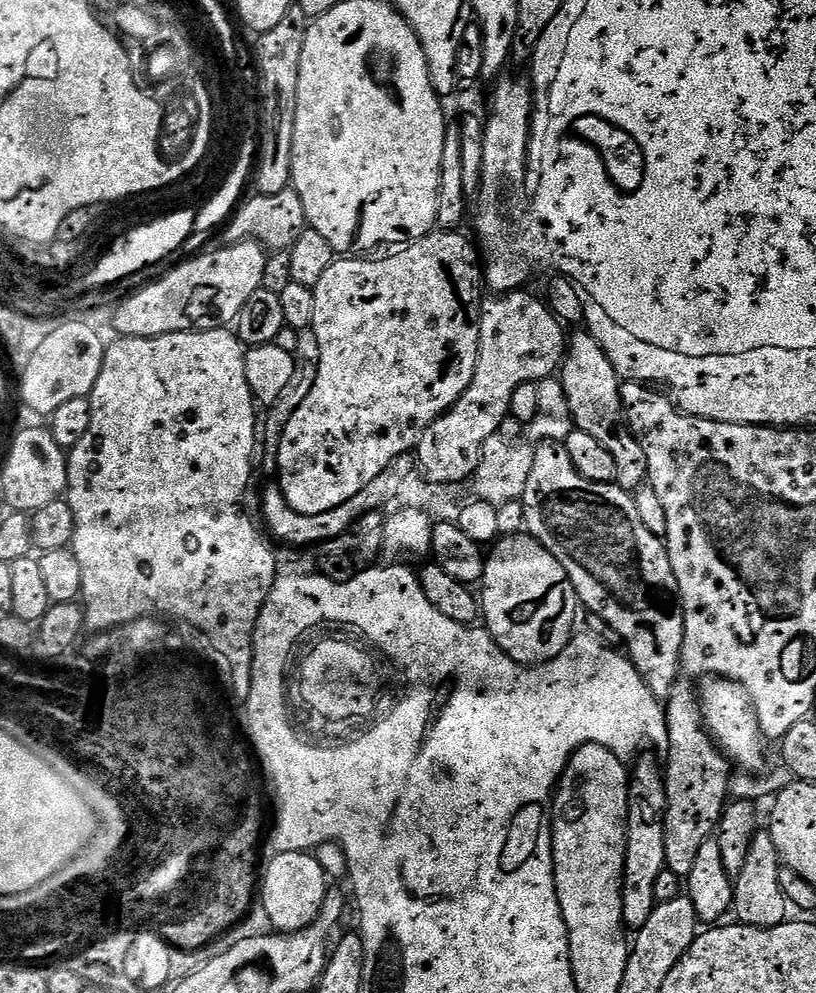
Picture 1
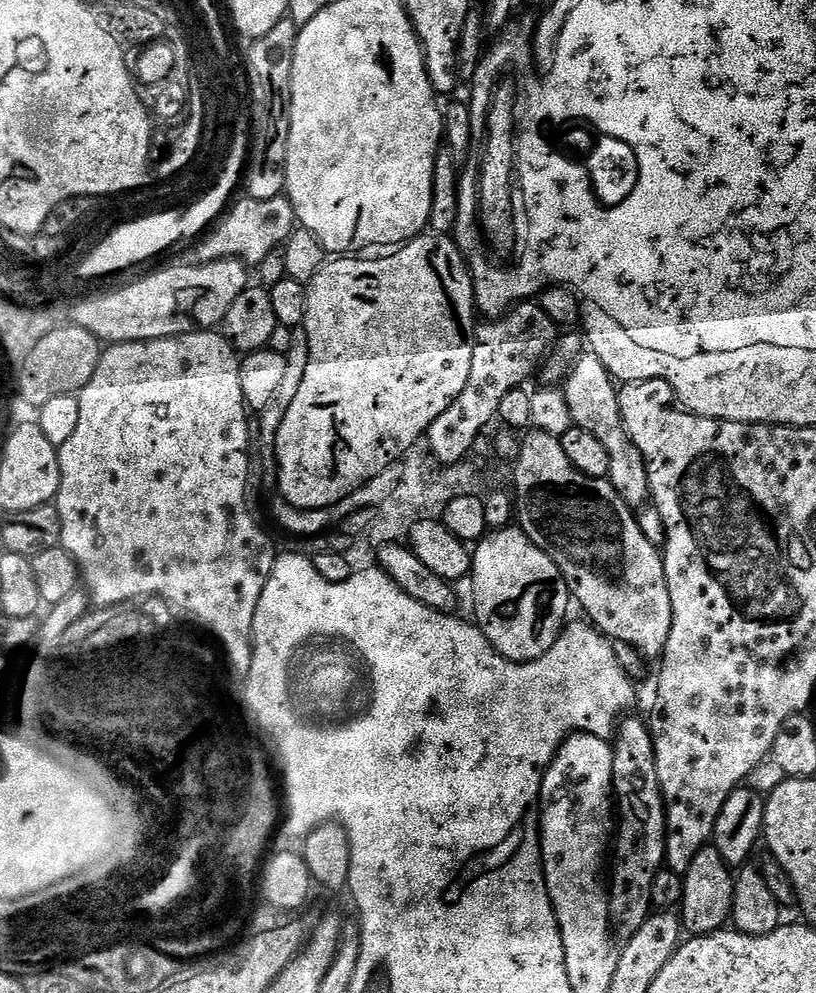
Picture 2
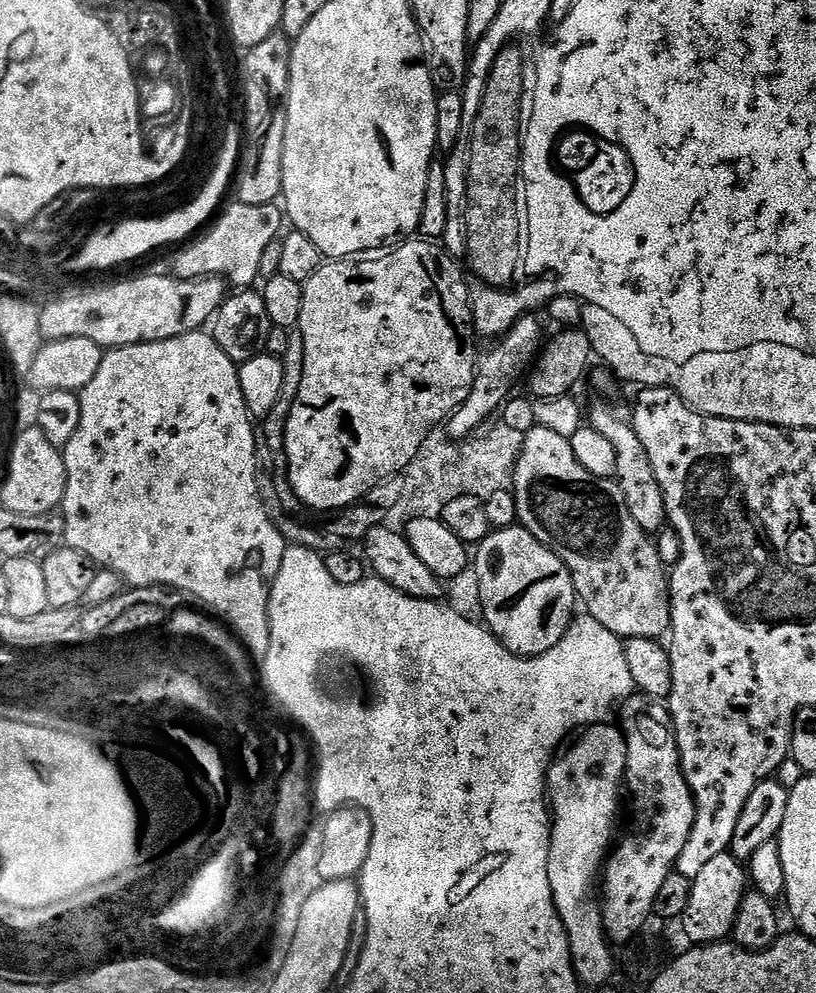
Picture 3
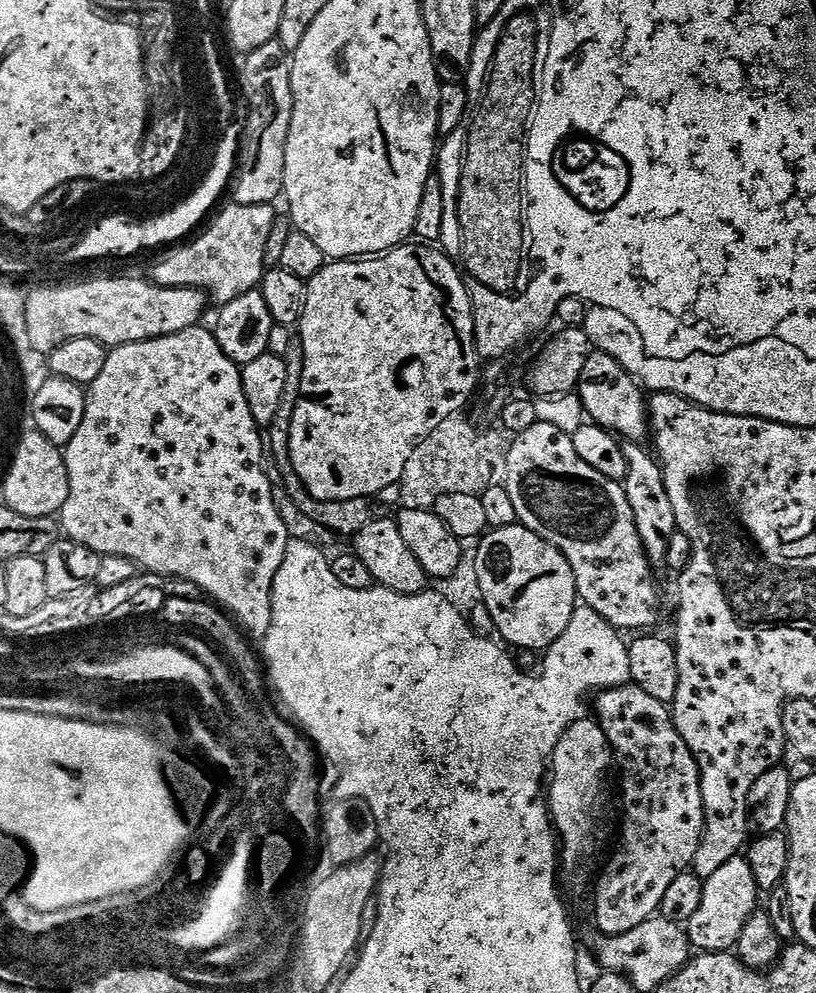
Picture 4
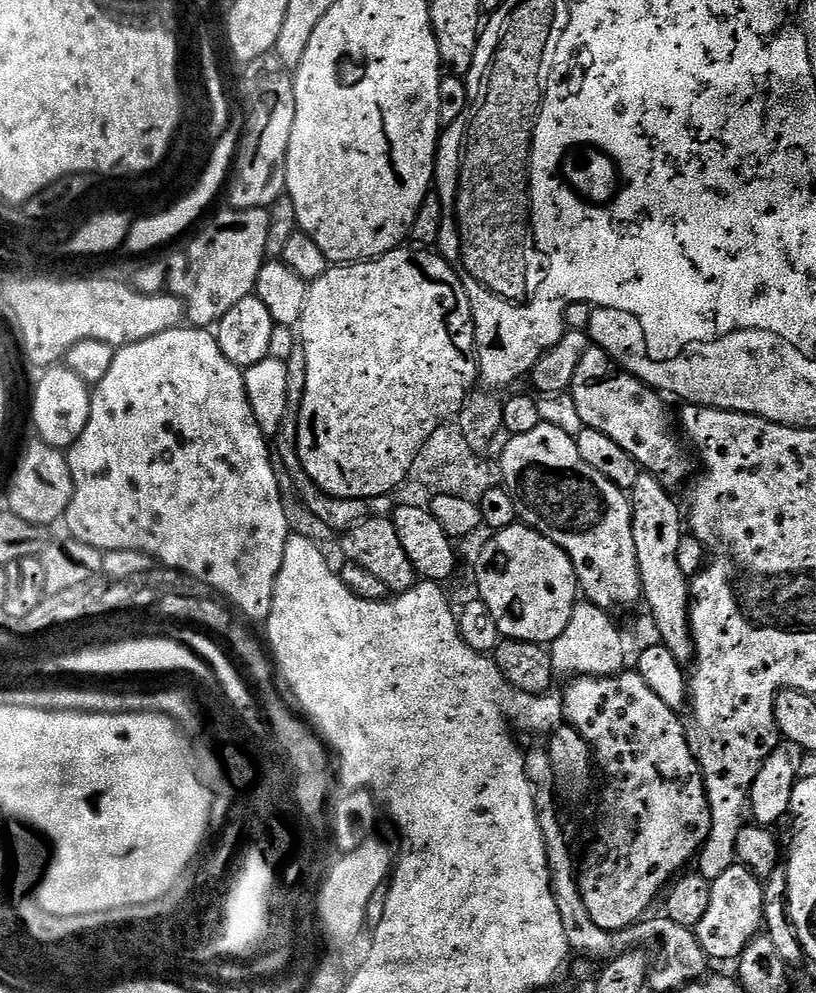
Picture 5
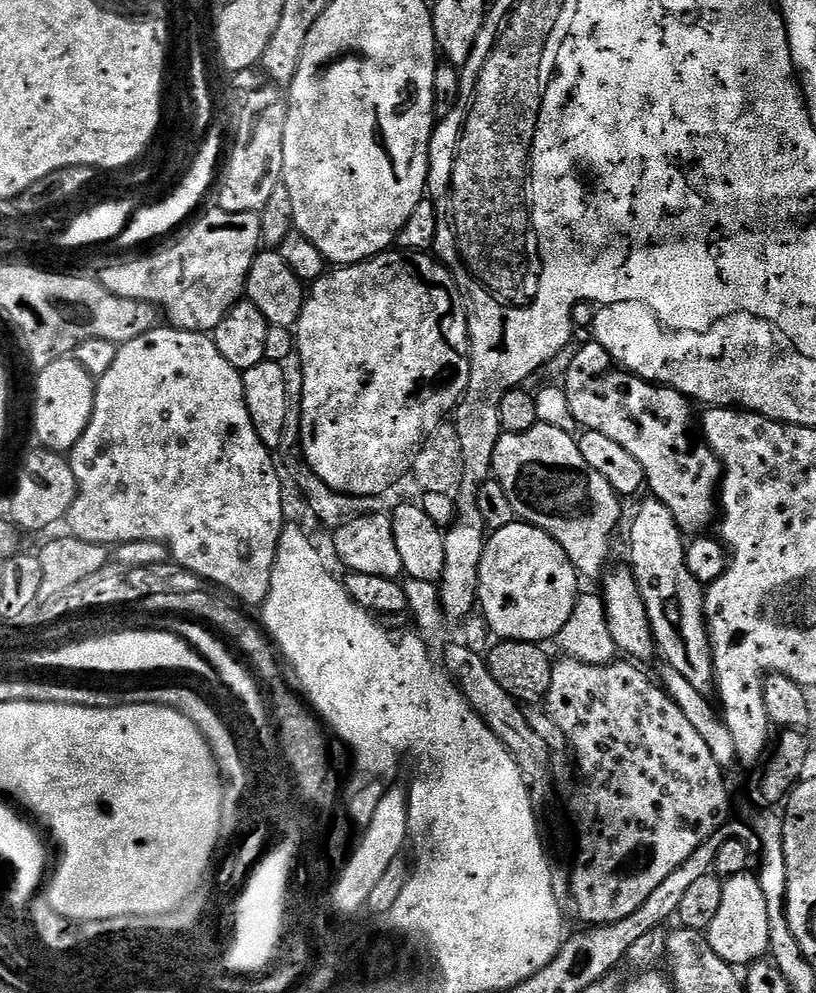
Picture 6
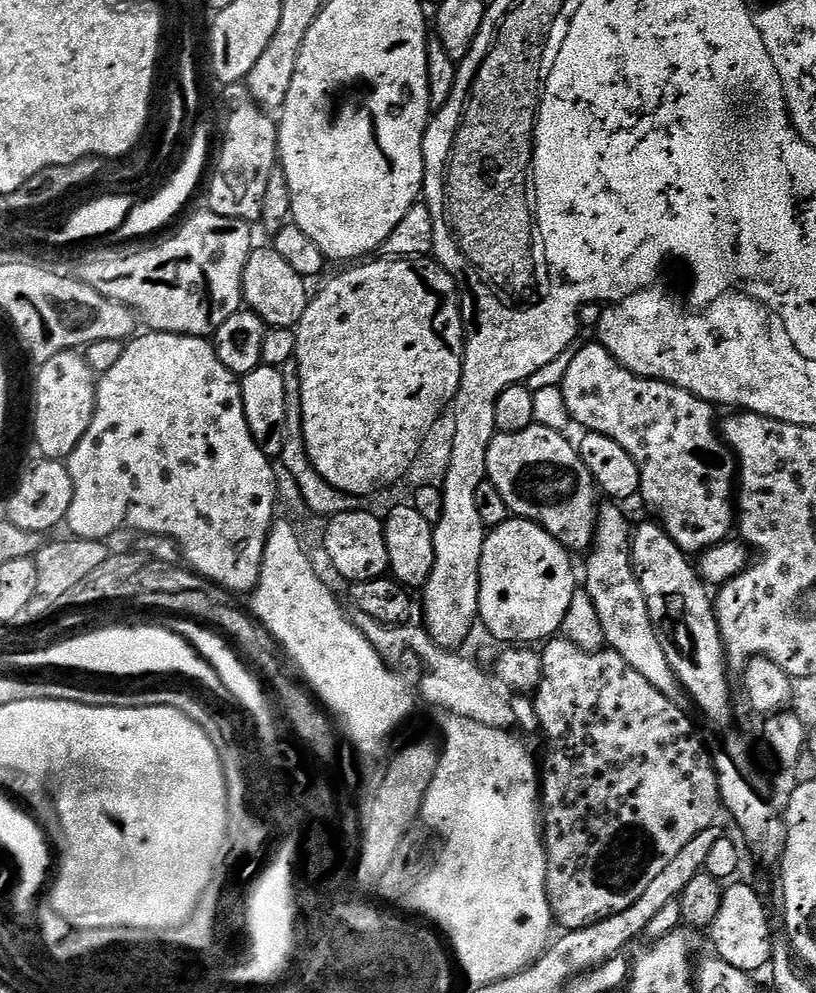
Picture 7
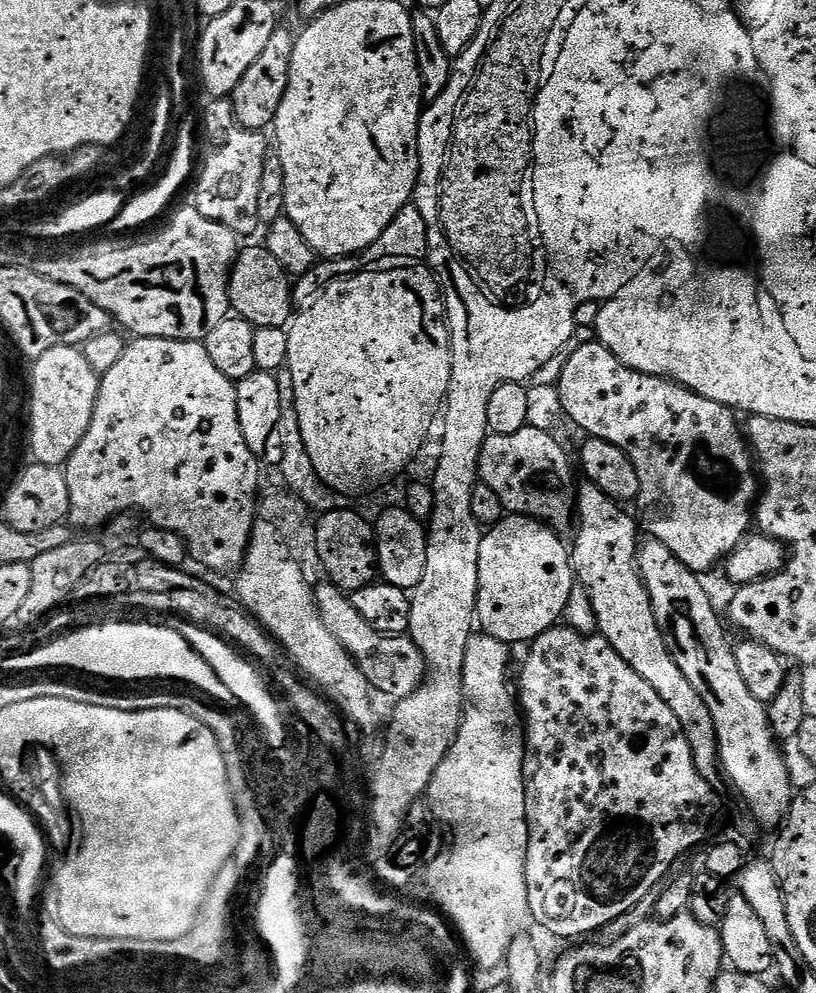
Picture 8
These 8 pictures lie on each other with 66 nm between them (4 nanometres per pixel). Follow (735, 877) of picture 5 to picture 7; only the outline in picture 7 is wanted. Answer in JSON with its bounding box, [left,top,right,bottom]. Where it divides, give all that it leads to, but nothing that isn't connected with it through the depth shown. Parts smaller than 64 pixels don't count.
[710,883,774,974]

